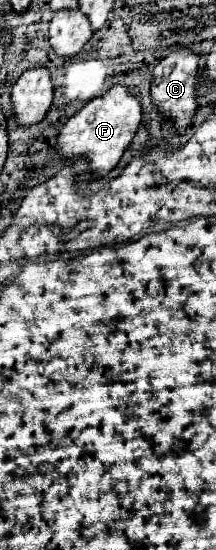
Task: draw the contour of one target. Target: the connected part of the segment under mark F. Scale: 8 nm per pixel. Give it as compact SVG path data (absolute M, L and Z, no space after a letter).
M116 84L104 96L90 100L78 114L74 114L58 136L58 152L66 158L86 156L90 160L90 170L98 176L106 176L122 158L124 150L132 142L138 126L142 122L140 98L130 94L126 86Z

